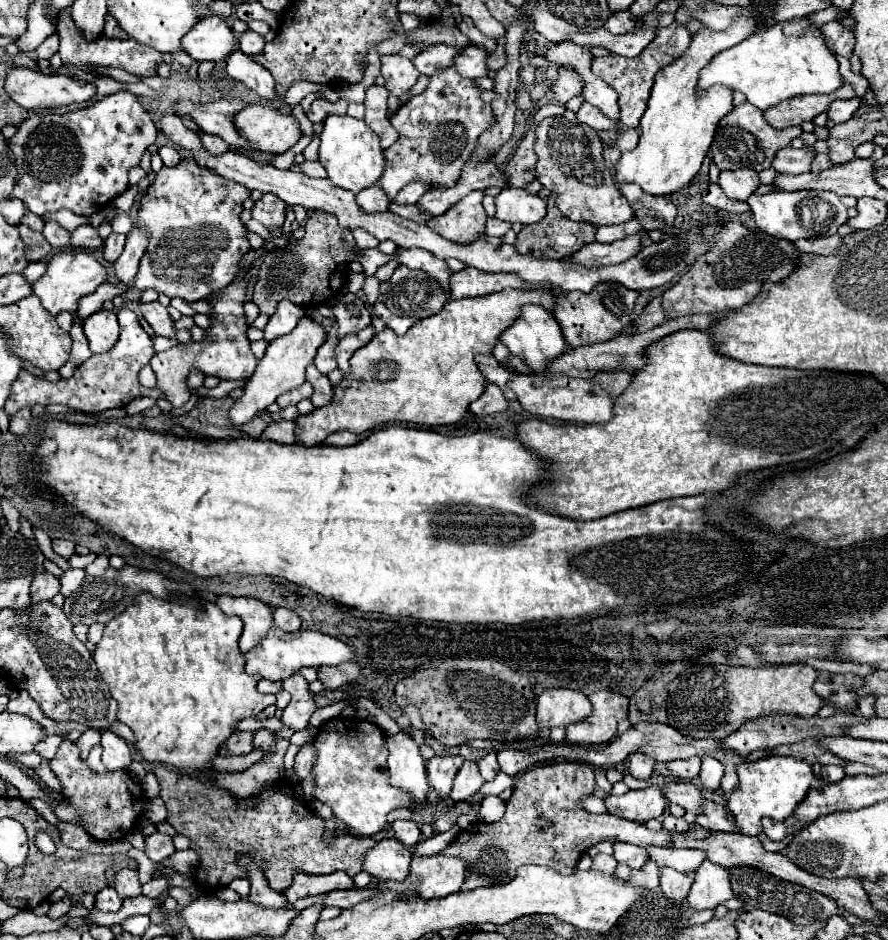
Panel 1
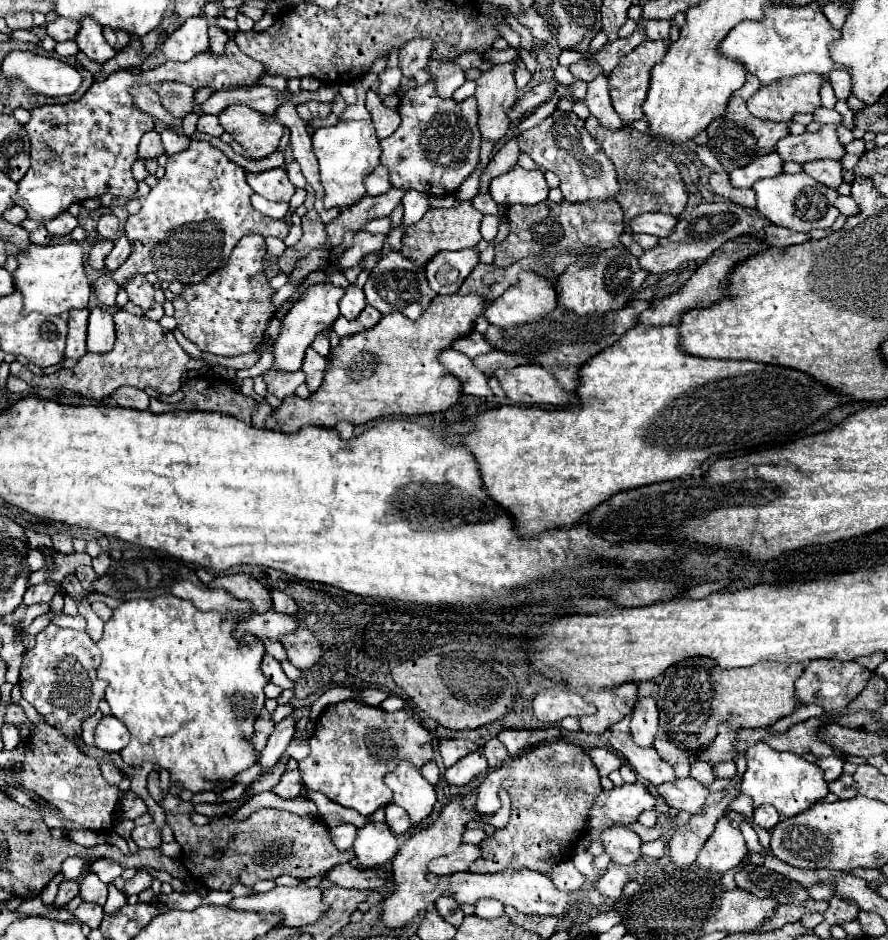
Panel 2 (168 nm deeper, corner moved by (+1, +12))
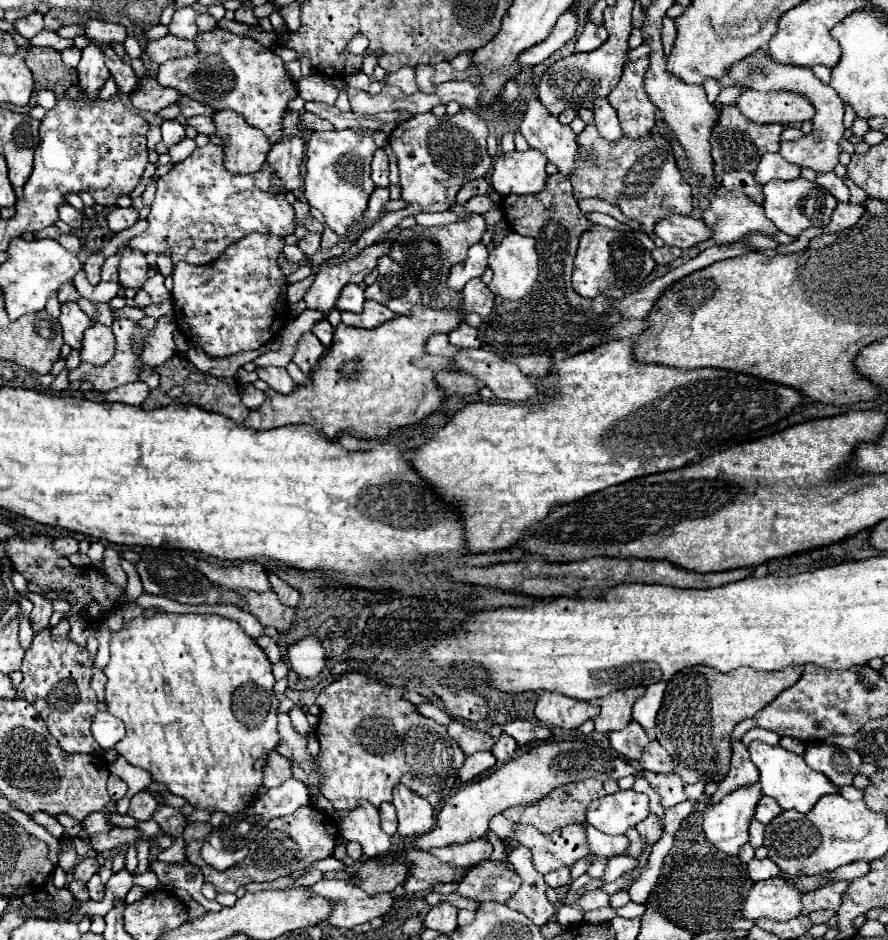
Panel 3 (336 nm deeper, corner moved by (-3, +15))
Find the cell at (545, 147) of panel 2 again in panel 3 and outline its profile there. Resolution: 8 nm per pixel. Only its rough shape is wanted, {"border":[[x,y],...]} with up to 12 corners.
{"border":[[533,67],[516,77],[528,110],[520,132],[570,178],[576,132],[534,96]]}

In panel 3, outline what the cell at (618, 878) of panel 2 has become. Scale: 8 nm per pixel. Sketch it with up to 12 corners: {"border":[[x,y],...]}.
{"border":[[602,888],[582,894],[578,904],[586,912],[610,906],[610,894]]}

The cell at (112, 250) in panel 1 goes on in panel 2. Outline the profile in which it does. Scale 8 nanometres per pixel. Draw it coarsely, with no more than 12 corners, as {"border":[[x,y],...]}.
{"border":[[98,241],[88,255],[90,267],[104,269],[104,259],[114,247],[112,241]]}

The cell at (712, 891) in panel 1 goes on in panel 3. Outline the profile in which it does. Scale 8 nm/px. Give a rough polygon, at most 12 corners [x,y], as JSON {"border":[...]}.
{"border":[[744,786],[708,808],[708,844],[738,856],[760,796]]}

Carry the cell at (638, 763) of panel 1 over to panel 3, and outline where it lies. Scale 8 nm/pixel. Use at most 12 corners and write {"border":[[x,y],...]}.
{"border":[[664,682],[646,688],[634,702],[632,718],[644,730],[656,726]]}

